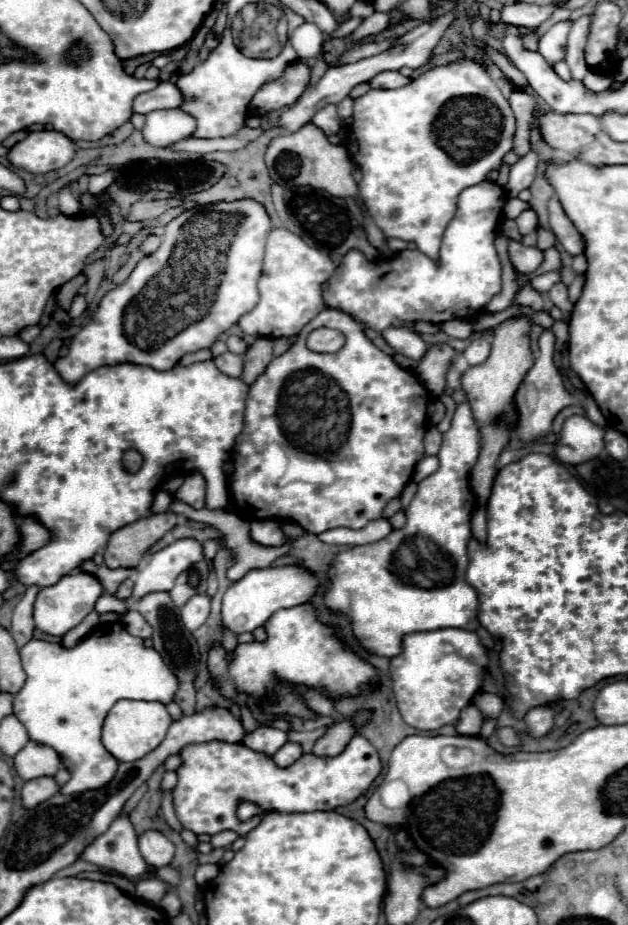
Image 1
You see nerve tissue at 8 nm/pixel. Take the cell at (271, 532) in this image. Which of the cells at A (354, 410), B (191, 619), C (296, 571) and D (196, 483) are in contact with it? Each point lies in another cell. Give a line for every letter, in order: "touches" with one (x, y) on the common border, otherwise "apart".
A: touches (265, 518)
B: apart
C: apart
D: apart

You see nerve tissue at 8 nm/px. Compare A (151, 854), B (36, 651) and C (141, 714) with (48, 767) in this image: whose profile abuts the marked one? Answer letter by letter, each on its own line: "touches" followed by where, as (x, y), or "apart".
A: apart
B: touches (48, 746)
C: apart

